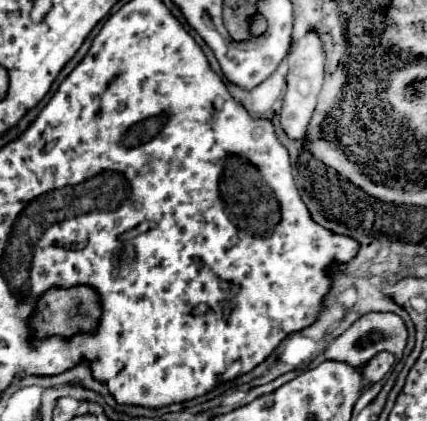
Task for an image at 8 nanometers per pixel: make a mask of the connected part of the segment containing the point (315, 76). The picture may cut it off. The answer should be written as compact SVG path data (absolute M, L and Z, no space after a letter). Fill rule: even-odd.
M316 33L304 35L296 43L288 61L290 61L290 73L288 73L288 89L282 101L280 125L292 141L304 141L308 129L308 109L312 109L312 103L316 103L324 77L324 55L322 55L322 41L318 39L318 35Z

